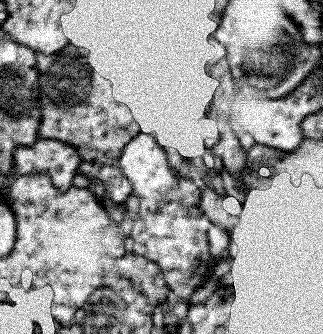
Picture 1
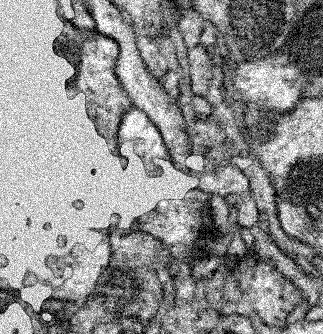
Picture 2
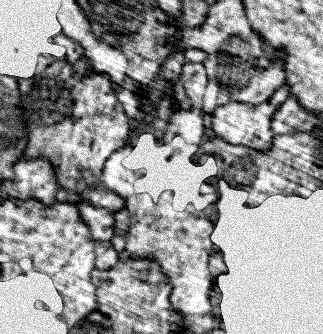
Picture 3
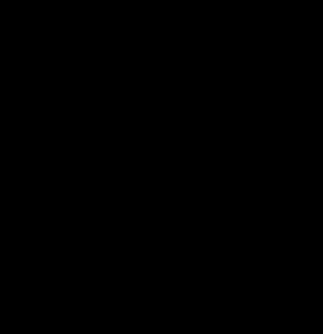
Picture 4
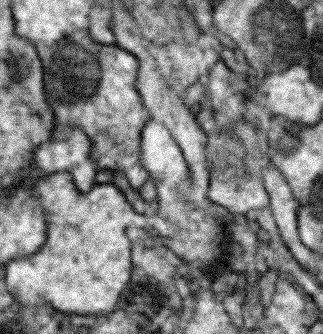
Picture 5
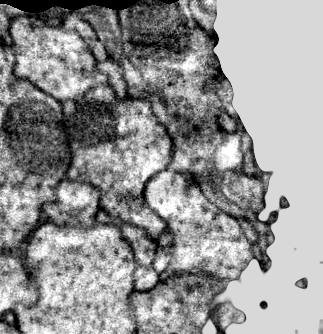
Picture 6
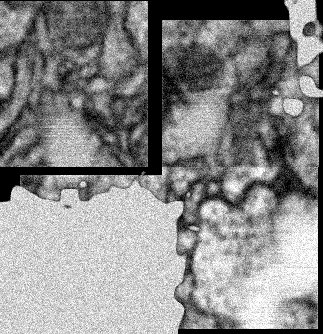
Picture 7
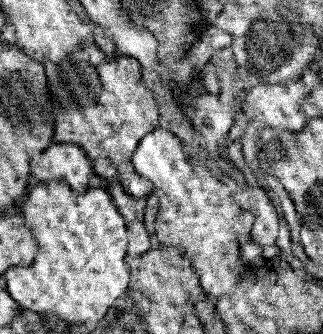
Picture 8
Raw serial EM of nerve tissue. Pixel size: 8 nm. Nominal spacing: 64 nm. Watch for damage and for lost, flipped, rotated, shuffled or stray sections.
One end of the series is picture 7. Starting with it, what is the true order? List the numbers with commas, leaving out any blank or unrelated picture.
7, 5, 2, 1, 8, 3, 6

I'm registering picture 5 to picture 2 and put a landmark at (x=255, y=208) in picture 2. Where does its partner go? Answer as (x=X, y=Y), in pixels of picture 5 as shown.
(x=276, y=224)

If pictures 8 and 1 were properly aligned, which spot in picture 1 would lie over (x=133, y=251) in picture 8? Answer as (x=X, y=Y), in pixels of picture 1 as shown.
(x=107, y=255)

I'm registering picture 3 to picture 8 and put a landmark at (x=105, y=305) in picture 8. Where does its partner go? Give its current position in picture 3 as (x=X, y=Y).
(x=73, y=318)

